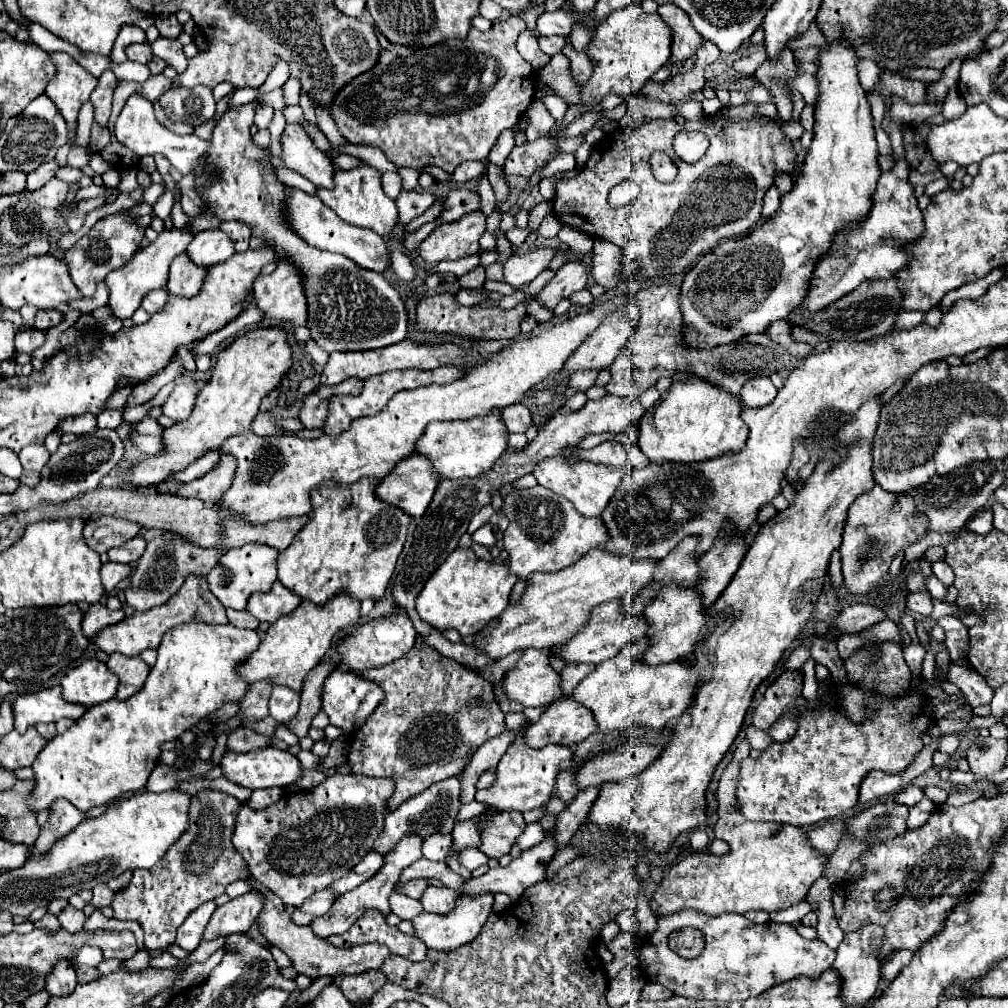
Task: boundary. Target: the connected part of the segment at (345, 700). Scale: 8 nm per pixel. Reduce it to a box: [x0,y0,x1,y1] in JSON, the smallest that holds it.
[323,669,385,733]

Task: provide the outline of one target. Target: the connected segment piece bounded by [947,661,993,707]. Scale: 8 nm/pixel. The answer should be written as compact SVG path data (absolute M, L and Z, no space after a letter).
M951 661L949 669L947 669L947 679L963 691L963 695L967 697L967 703L971 707L987 705L993 699L993 689L987 687L985 679L981 679L981 675L977 675L977 671L973 671L965 665L957 665L955 661Z

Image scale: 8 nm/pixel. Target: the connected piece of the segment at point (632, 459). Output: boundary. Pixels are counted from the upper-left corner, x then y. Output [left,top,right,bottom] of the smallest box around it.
[625,443,649,467]

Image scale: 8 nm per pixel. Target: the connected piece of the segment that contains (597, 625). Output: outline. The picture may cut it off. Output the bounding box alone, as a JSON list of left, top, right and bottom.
[561,599,649,665]

